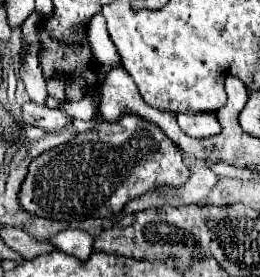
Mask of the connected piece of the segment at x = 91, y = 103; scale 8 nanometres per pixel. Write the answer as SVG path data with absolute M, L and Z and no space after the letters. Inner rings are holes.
M96 86L96 88L90 88L82 100L78 100L78 102L66 100L64 106L60 106L60 108L64 108L68 114L74 114L74 118L90 120L96 114L98 104L100 104L100 88Z

